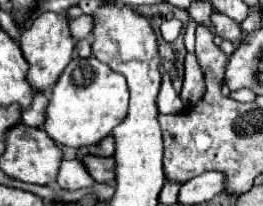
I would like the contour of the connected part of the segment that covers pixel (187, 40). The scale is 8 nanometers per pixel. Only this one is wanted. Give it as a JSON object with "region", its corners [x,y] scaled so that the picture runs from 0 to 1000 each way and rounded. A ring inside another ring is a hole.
{"region":[[[722,83],[715,121],[707,131],[707,160],[700,165],[700,214],[707,243],[715,252],[738,257],[741,252],[741,150],[745,150],[749,117],[745,107]]]}

